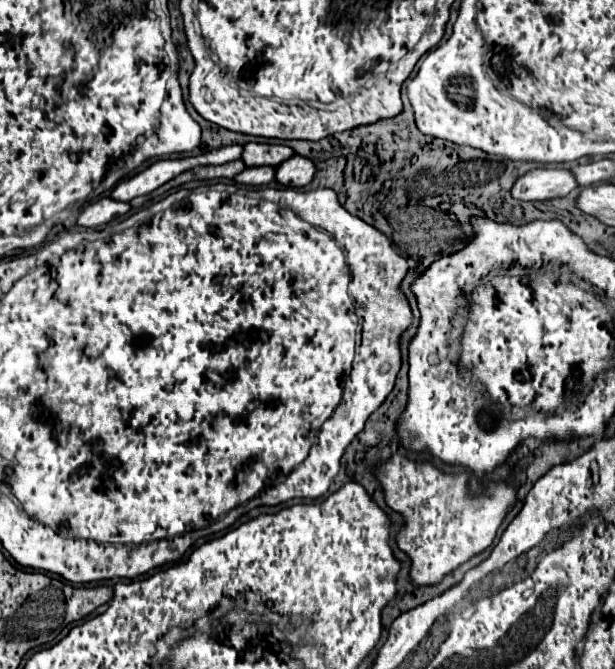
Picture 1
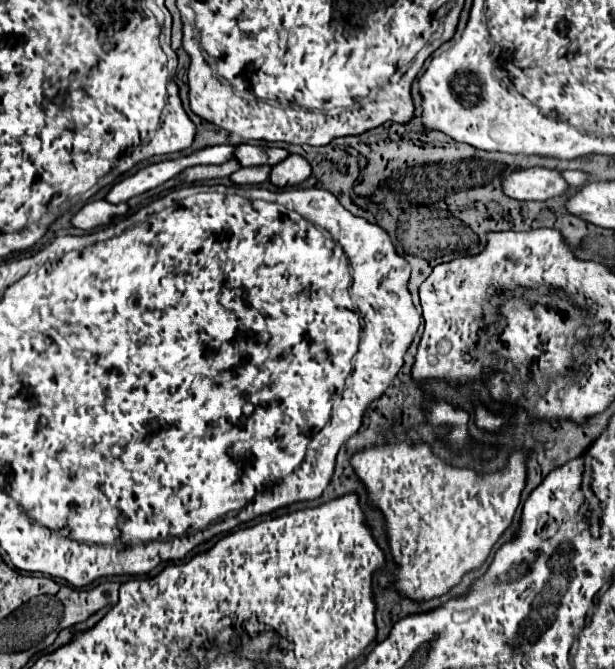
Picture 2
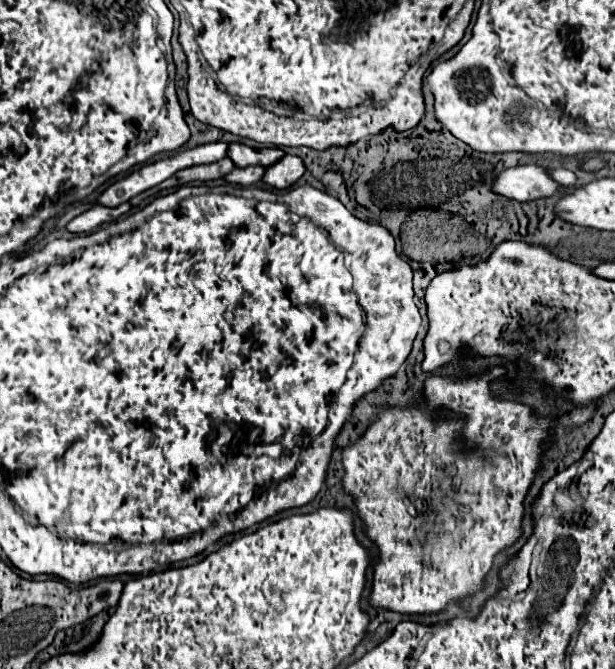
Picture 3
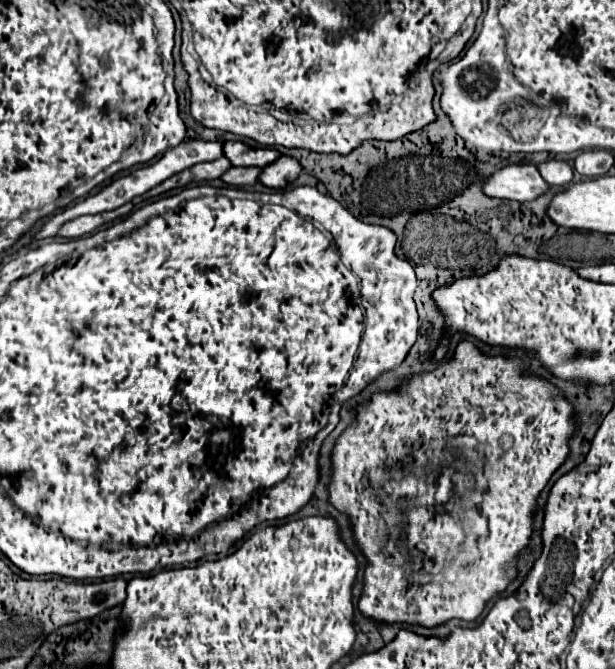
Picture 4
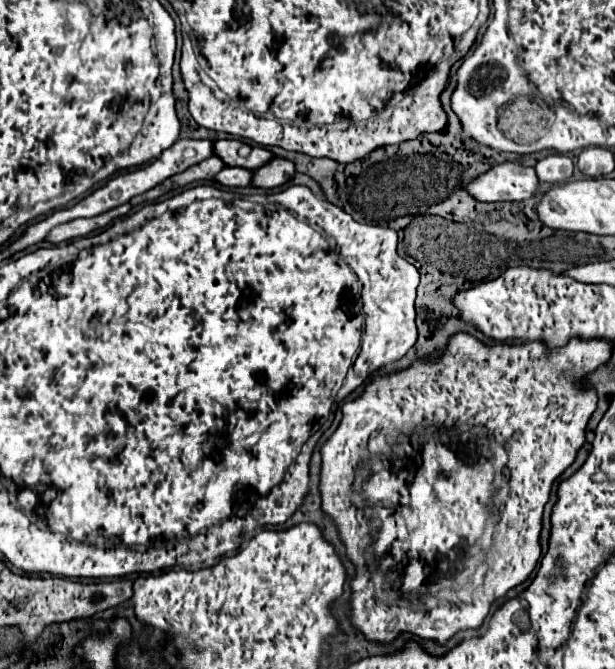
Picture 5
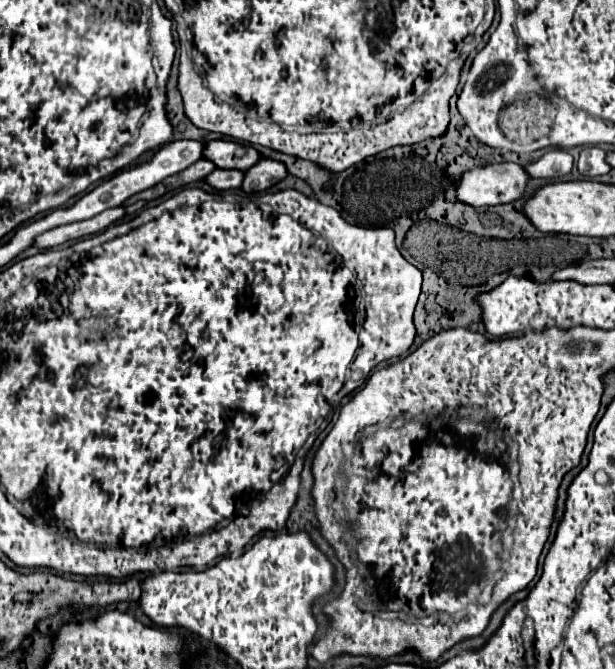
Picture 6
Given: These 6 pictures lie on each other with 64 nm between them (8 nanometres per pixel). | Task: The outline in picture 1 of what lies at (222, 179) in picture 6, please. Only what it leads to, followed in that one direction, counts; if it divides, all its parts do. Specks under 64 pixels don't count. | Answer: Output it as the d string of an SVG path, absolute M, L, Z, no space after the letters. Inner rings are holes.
M258 166L258 168L244 168L234 180L246 186L266 186L274 182L274 168L272 166Z

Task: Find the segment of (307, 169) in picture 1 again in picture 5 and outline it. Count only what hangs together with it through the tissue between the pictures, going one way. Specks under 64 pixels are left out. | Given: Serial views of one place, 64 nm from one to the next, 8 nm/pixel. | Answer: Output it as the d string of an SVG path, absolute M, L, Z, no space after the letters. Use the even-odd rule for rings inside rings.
M272 158L264 166L252 172L250 186L254 188L278 188L294 176L294 164L284 158Z

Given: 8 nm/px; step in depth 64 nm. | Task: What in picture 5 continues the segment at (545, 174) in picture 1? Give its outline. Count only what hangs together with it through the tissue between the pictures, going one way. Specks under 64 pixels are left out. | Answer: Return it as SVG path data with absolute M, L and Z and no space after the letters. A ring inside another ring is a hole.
M504 162L500 166L490 168L482 176L476 176L476 180L470 180L466 186L466 192L474 196L478 202L518 202L528 200L538 186L538 178L534 174L534 168Z

